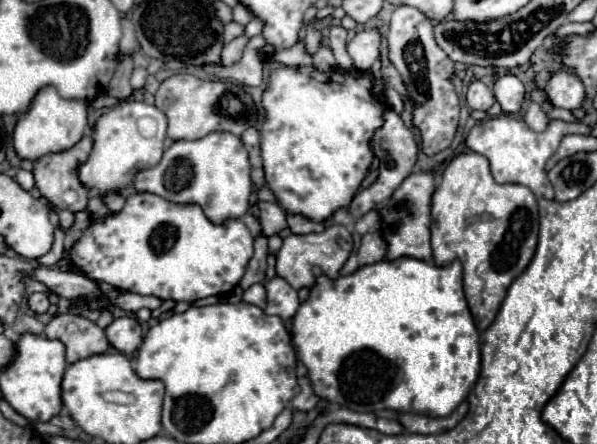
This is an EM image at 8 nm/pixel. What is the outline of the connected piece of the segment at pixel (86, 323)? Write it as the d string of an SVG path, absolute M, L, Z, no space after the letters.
M63 314L53 316L47 324L47 338L57 338L67 348L67 364L73 364L81 358L103 354L109 348L105 330L99 328L95 322L77 316L77 314Z

